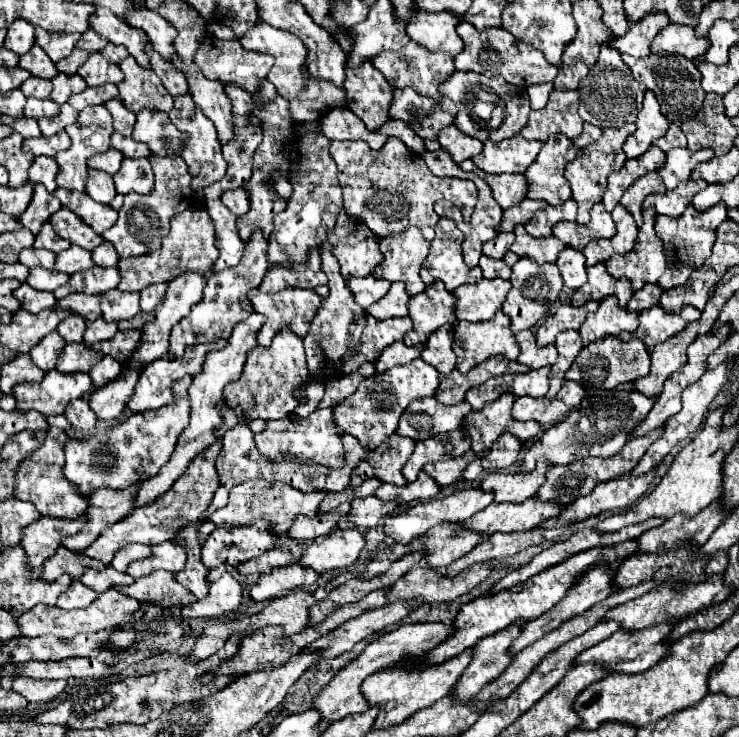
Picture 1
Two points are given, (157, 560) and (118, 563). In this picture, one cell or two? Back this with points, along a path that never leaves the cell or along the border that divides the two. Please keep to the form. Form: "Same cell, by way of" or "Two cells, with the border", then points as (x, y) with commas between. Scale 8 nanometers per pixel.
Two cells, with the border (126, 573), (127, 568), (131, 565), (131, 562), (136, 562), (137, 560), (142, 560), (151, 556), (151, 546)

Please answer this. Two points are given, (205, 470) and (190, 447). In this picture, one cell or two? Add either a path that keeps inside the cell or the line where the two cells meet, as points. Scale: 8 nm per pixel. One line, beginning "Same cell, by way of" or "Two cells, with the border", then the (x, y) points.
Two cells, with the border (170, 488), (183, 475), (188, 463), (191, 463), (191, 460), (203, 452), (207, 446), (214, 443), (213, 432), (219, 426), (220, 421)

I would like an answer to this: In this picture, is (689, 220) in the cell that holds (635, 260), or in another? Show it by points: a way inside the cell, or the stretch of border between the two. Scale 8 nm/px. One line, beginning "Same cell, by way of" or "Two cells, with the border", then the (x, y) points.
Two cells, with the border (658, 215), (654, 229), (657, 236), (663, 241), (668, 262), (668, 271), (663, 274), (662, 278), (659, 278), (658, 283)

